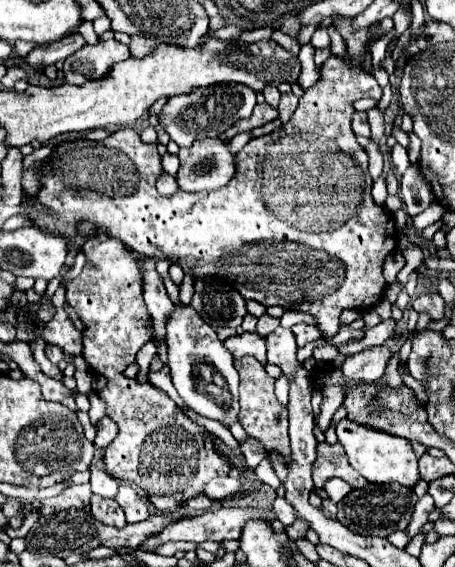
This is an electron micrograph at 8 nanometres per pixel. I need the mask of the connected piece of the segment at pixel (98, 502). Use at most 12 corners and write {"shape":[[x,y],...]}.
{"shape":[[91,495],[91,515],[105,525],[127,525],[115,499]]}

